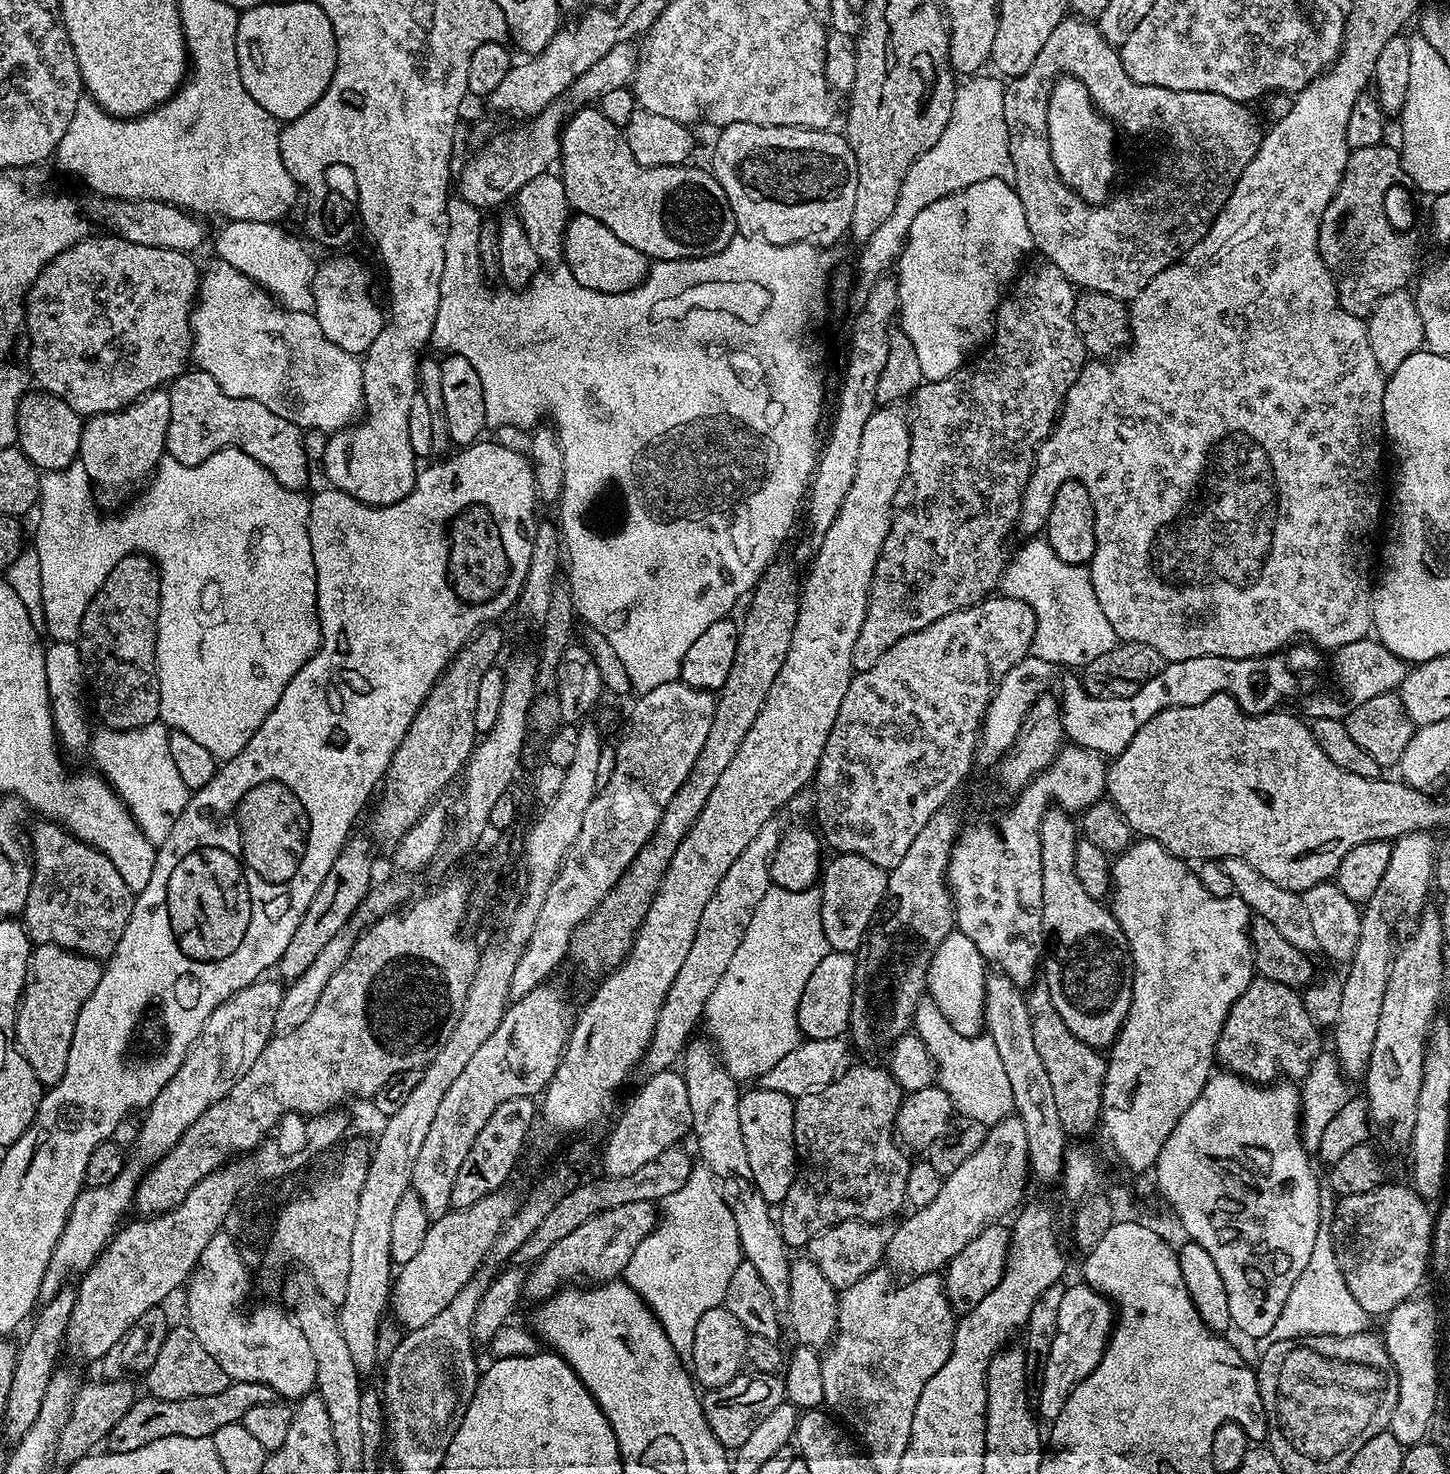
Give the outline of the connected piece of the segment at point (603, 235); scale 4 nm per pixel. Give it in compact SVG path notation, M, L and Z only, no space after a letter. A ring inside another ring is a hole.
M579 214L573 215L567 223L562 260L581 288L589 288L597 294L626 294L638 287L650 271L648 257L634 250L634 246L626 246L626 242L606 230L598 218Z

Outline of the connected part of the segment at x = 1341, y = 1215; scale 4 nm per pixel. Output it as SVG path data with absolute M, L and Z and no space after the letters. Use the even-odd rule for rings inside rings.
M1391 1182L1380 1185L1374 1191L1341 1196L1336 1202L1336 1209L1330 1213L1332 1238L1346 1286L1368 1315L1386 1316L1402 1301L1411 1299L1424 1280L1432 1242L1432 1214L1427 1208L1429 1205L1409 1185L1402 1186Z

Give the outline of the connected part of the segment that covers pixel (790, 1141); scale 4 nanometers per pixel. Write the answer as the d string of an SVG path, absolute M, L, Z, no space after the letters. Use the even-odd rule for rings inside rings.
M752 1087L749 1092L747 1089L741 1095L738 1106L738 1118L742 1121L742 1142L746 1142L746 1158L750 1158L750 1174L754 1174L758 1190L762 1190L762 1198L766 1198L769 1205L779 1206L784 1203L798 1167L794 1142L796 1106L793 1097L778 1090Z

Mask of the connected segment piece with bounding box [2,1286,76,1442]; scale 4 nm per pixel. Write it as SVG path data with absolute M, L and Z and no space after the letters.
M65 1286L54 1294L54 1298L43 1301L38 1311L31 1317L32 1329L19 1345L16 1354L16 1365L10 1382L10 1394L6 1398L6 1410L2 1414L4 1420L4 1436L9 1442L21 1440L30 1430L34 1418L38 1418L38 1410L42 1410L42 1398L46 1398L46 1386L50 1386L50 1378L57 1371L56 1358L62 1352L68 1333L70 1314L74 1314L76 1288Z

